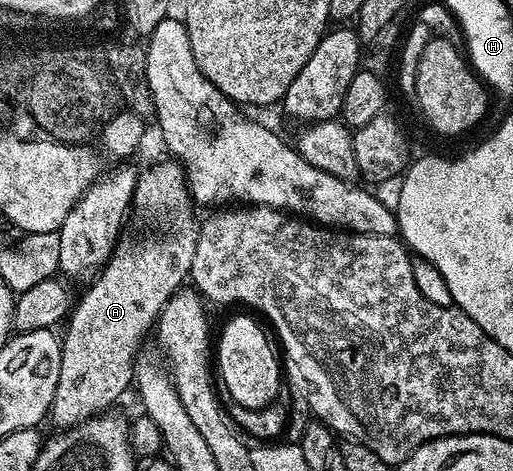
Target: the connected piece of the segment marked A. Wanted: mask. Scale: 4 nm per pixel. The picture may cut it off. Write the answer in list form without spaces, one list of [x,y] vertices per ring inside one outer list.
[[[176,162],[168,163],[157,164],[146,172],[142,171],[137,177],[131,212],[134,217],[137,215],[141,219],[142,226],[146,228],[145,234],[134,242],[133,248],[121,246],[113,252],[104,268],[96,273],[92,281],[94,284],[86,290],[81,301],[78,299],[72,305],[68,314],[67,323],[64,325],[65,336],[63,332],[60,337],[59,382],[55,386],[55,398],[51,402],[48,415],[50,421],[54,420],[58,424],[58,429],[76,428],[92,416],[112,409],[113,403],[128,388],[130,391],[135,380],[137,358],[142,351],[141,342],[145,334],[148,330],[150,333],[156,325],[169,299],[181,291],[190,279],[189,271],[191,262],[195,262],[199,224],[196,219],[193,221],[195,204],[187,187],[184,168]]]

